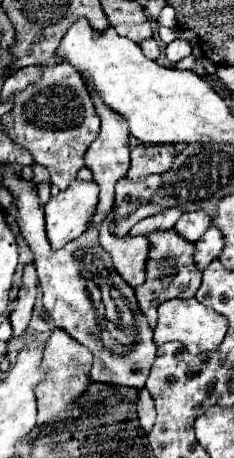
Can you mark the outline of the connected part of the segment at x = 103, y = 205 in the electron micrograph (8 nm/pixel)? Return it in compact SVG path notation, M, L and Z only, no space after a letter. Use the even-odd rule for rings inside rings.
M88 90L88 92L92 94L92 102L94 102L96 114L100 118L100 134L90 144L84 160L86 160L86 166L94 174L94 180L100 186L100 200L98 200L98 208L96 208L96 214L92 216L90 226L100 226L114 206L114 186L116 186L116 182L120 178L124 178L128 168L130 168L130 148L128 148L130 146L130 132L128 132L128 126L126 126L126 118L122 118L120 114L114 114L114 110L108 110L108 106L98 98L98 94L94 94L94 90Z

